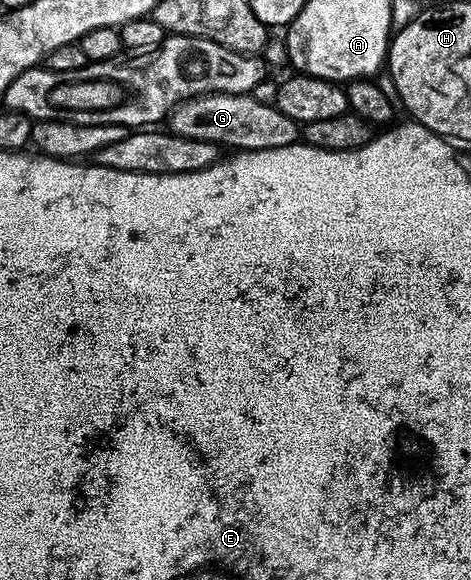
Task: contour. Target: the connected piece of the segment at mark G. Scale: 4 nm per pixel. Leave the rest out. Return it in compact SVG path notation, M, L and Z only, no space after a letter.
M206 93L200 97L188 97L169 114L170 132L182 137L208 141L220 147L232 145L235 151L272 149L294 145L300 140L300 122L289 119L274 105L259 103L246 93Z

